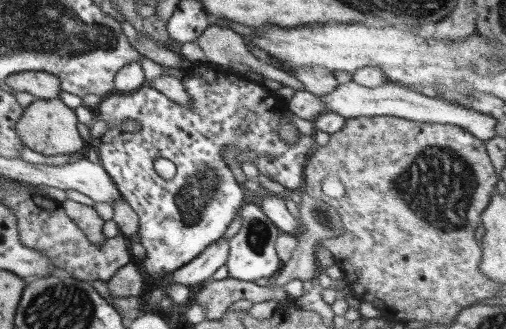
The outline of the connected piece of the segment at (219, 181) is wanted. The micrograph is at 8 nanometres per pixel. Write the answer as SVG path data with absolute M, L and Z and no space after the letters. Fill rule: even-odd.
M195 65L186 71L186 81L183 82L184 91L190 94L190 108L180 106L149 87L138 88L130 93L112 92L112 94L94 110L96 120L114 123L106 134L100 137L97 148L101 166L113 178L116 186L123 194L122 198L134 209L139 216L137 241L146 249L144 268L150 278L164 278L172 274L184 264L188 264L202 254L210 244L216 243L224 237L226 230L236 218L237 212L245 204L244 193L234 178L232 170L222 160L222 148L226 144L235 144L237 153L248 150L256 154L253 164L258 167L260 174L280 182L286 190L296 190L304 187L304 166L317 146L313 135L298 134L298 142L288 144L280 138L280 125L292 123L288 114L287 104L275 92L264 90L262 84L249 80L243 74L231 70L229 67L218 65ZM132 120L140 123L140 130L124 132L118 123ZM165 158L176 165L174 179L162 179L154 170L154 161Z

